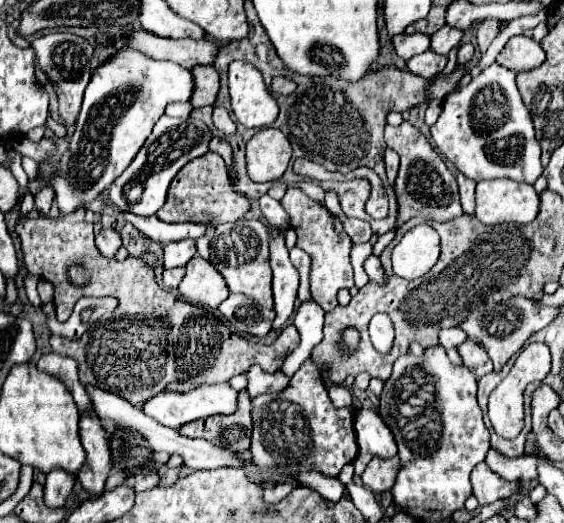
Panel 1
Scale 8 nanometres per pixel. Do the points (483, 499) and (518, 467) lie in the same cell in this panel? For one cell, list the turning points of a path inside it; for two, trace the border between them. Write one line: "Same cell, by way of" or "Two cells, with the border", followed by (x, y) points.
Two cells, with the border (485, 462), (486, 465), (488, 465), (488, 467), (490, 467), (490, 469), (494, 473), (497, 473), (504, 481), (507, 481), (508, 483), (519, 482)

